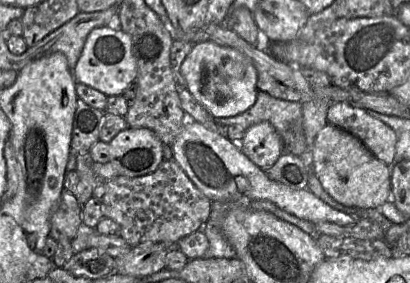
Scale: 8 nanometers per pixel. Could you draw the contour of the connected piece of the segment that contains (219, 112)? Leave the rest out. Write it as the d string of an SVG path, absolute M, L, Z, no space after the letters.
M212 41L195 43L180 71L186 80L186 88L213 118L236 116L256 102L257 70L251 60L236 49Z

